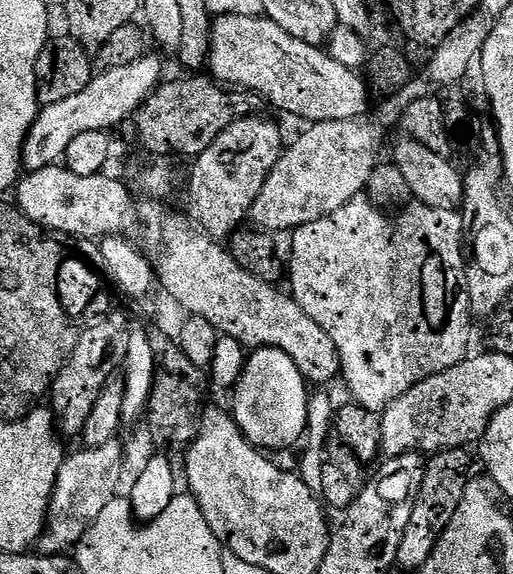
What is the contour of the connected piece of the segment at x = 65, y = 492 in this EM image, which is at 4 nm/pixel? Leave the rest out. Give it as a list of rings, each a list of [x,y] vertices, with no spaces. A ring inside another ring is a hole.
[[[115,440],[100,449],[84,448],[65,459],[52,492],[45,529],[38,542],[43,555],[65,555],[73,551],[110,502],[119,497],[124,478],[124,450],[120,443]]]

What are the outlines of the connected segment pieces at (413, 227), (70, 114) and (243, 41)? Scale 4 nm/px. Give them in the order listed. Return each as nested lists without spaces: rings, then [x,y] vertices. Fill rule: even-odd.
[[[361,194],[355,196],[346,206],[342,206],[342,210],[334,210],[334,214],[295,229],[290,236],[292,239],[292,264],[290,260],[292,288],[290,287],[290,295],[298,302],[298,306],[302,306],[302,310],[306,310],[306,314],[310,314],[310,318],[314,318],[314,322],[318,322],[318,326],[322,326],[322,330],[326,330],[326,334],[330,334],[340,355],[342,380],[348,383],[348,388],[352,391],[351,399],[355,403],[374,409],[377,414],[383,413],[396,399],[402,398],[416,383],[462,363],[470,352],[468,339],[472,336],[472,322],[474,323],[474,315],[468,301],[470,272],[467,267],[464,269],[466,220],[463,220],[452,208],[435,208],[419,202],[405,207],[401,211],[404,212],[401,216],[387,216],[384,212],[387,211],[383,207],[373,204],[367,195]]]
[[[149,54],[138,62],[132,62],[130,66],[101,71],[93,75],[92,81],[82,93],[54,105],[41,107],[39,116],[28,132],[28,141],[24,143],[23,167],[28,172],[51,168],[57,162],[63,161],[66,146],[70,146],[70,142],[74,142],[78,134],[86,134],[86,130],[116,130],[127,116],[128,119],[135,117],[148,96],[160,87],[165,79],[163,76],[163,62],[155,54]]]
[[[216,16],[212,25],[212,54],[210,57],[211,75],[217,81],[237,89],[253,93],[261,101],[273,104],[292,116],[301,116],[304,122],[330,122],[331,120],[358,120],[369,115],[369,85],[365,77],[355,68],[334,62],[323,47],[302,42],[294,34],[286,34],[282,26],[260,16]]]

